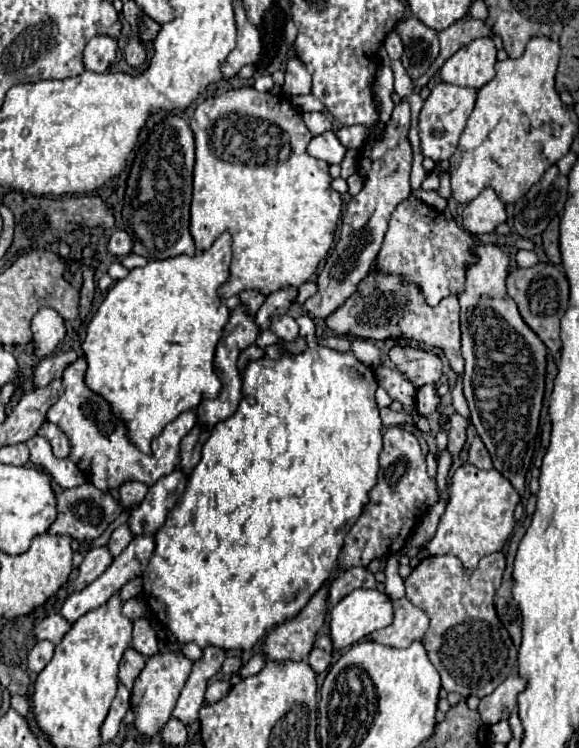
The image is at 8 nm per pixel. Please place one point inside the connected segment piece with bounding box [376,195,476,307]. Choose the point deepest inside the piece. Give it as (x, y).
(421, 244)

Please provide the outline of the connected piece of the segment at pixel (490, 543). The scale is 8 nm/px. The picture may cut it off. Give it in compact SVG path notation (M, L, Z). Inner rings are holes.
M466 463L458 467L452 477L446 513L442 515L438 531L426 549L430 555L456 555L462 561L464 571L470 575L482 557L502 551L514 529L514 509L518 503L518 491L502 473L496 469L482 471Z

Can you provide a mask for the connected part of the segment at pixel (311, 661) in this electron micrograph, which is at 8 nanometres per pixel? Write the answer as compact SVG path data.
M314 647L310 651L310 655L308 655L308 665L314 669L314 673L324 673L328 669L330 661L332 661L332 655L322 651L322 649L318 649L318 647Z

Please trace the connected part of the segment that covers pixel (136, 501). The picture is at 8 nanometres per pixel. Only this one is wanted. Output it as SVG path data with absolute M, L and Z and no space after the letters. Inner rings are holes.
M127 481L119 487L120 501L125 508L137 507L146 496L149 487L141 482Z

